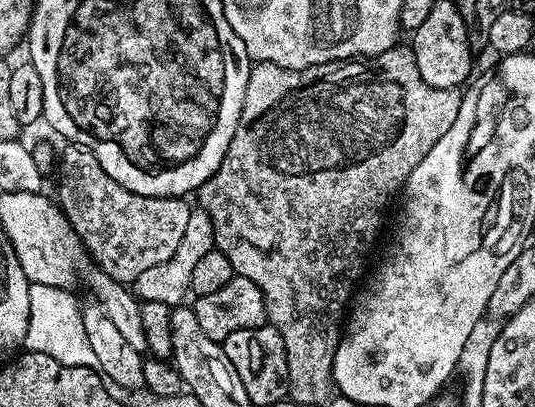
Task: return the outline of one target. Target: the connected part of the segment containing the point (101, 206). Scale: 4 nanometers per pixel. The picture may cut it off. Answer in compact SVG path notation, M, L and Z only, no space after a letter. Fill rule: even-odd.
M71 143L65 144L63 147L65 148L64 154L61 157L59 154L58 157L58 169L60 165L60 199L58 198L58 205L64 216L67 217L68 222L71 223L73 231L80 236L85 249L88 250L88 256L96 262L96 266L106 275L110 275L110 279L131 283L138 279L138 275L142 275L142 271L146 271L149 267L158 267L158 263L166 263L166 259L170 259L170 255L174 255L174 250L177 249L178 243L182 243L182 234L186 232L186 222L190 220L190 215L192 214L190 205L186 203L187 200L179 197L147 197L146 195L138 195L134 191L122 187L114 179L110 179L110 175L106 175L106 171L102 171L96 156L86 147Z

